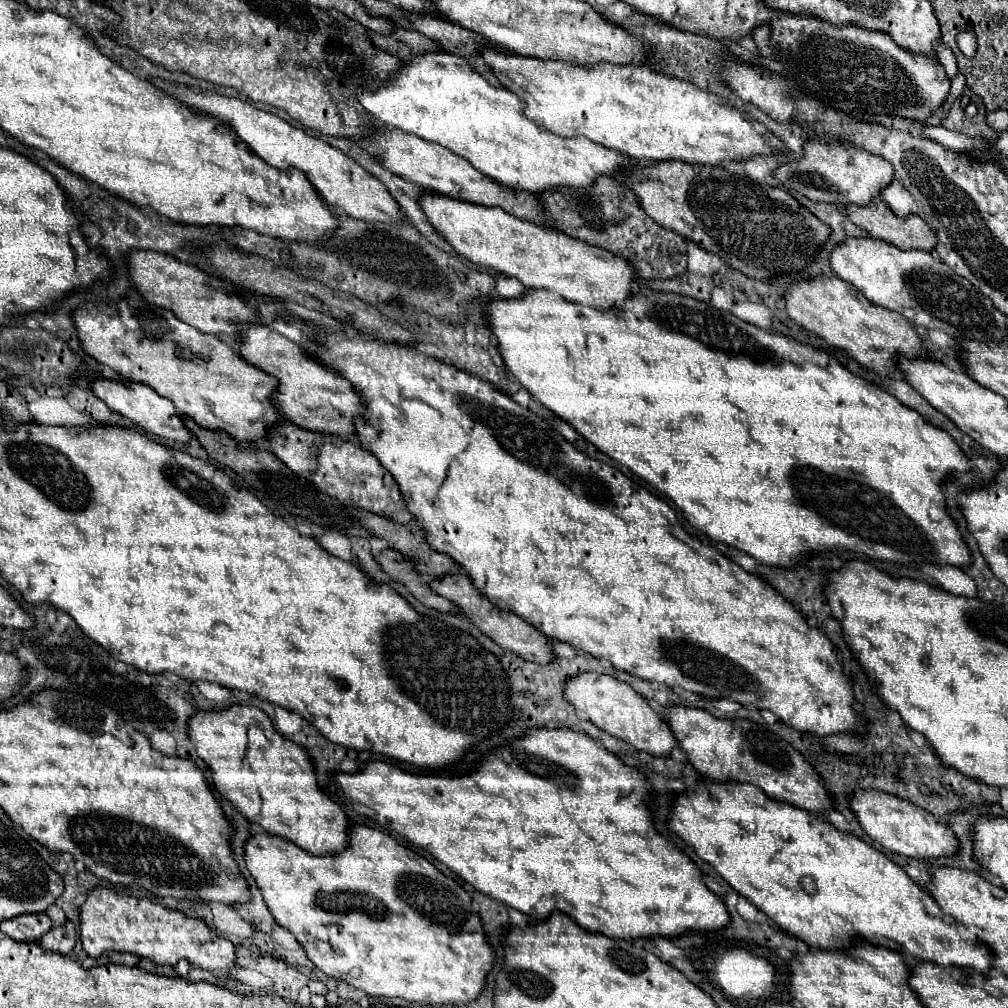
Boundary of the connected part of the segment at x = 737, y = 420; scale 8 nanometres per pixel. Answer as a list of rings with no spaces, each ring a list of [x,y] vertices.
[[[530,290],[522,298],[492,300],[486,310],[492,332],[500,342],[498,350],[504,358],[506,370],[524,388],[528,388],[536,400],[572,424],[598,450],[628,466],[648,484],[656,484],[656,488],[672,498],[672,502],[684,512],[686,520],[698,530],[706,532],[712,540],[734,546],[762,564],[782,568],[792,568],[794,564],[806,560],[812,552],[830,552],[838,548],[894,564],[946,564],[956,568],[972,564],[972,554],[958,530],[956,520],[946,512],[942,494],[942,484],[946,480],[958,478],[972,468],[966,454],[958,448],[956,440],[946,430],[930,424],[916,410],[904,406],[898,402],[898,398],[880,386],[852,374],[828,352],[800,344],[790,336],[762,330],[706,302],[668,292],[636,290],[626,300],[626,308],[622,312],[614,308],[610,312],[600,312],[592,306],[566,302],[562,296],[550,290]]]

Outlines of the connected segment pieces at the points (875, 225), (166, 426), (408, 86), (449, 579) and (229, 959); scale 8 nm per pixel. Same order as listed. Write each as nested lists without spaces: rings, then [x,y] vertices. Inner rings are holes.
[[[882,198],[872,200],[866,206],[848,204],[846,216],[856,226],[864,228],[872,238],[880,238],[898,248],[932,252],[936,246],[936,234],[920,216],[908,216],[906,220],[902,220],[888,208]]]
[[[98,378],[92,386],[94,394],[98,398],[102,398],[114,412],[130,418],[136,426],[144,428],[146,432],[152,432],[160,438],[166,438],[166,440],[176,440],[176,442],[182,442],[182,444],[188,444],[194,434],[184,426],[184,418],[178,414],[176,406],[172,404],[172,400],[160,396],[154,388],[146,386],[146,384],[138,384],[138,382],[130,382],[130,384],[120,384],[116,380],[108,380],[108,378]]]
[[[448,52],[416,56],[412,64],[404,66],[396,80],[388,82],[376,92],[360,92],[360,104],[378,120],[392,128],[400,128],[408,134],[416,134],[422,140],[436,142],[458,156],[466,158],[476,170],[500,180],[500,184],[510,188],[526,188],[532,192],[546,192],[556,188],[590,188],[596,184],[598,176],[620,178],[632,168],[632,158],[628,154],[594,144],[584,136],[558,136],[524,114],[524,100],[504,88],[490,86],[468,60],[452,56]]]
[[[448,574],[442,580],[434,580],[432,582],[432,590],[438,592],[440,596],[456,602],[462,608],[462,614],[466,618],[470,618],[484,634],[488,634],[496,644],[500,644],[502,648],[508,648],[512,652],[516,652],[518,656],[522,656],[528,662],[536,662],[536,664],[550,664],[556,656],[554,656],[554,644],[548,636],[544,636],[542,632],[538,632],[532,624],[528,624],[524,618],[516,616],[514,612],[508,610],[500,610],[496,604],[492,604],[474,584],[468,576],[464,574]]]
[[[104,886],[90,890],[86,902],[80,906],[80,940],[88,956],[98,958],[102,952],[130,952],[142,958],[150,958],[156,964],[176,966],[186,958],[192,966],[210,970],[224,982],[230,976],[230,968],[236,966],[236,948],[230,940],[212,932],[206,922],[188,918],[182,912],[168,910],[150,900],[138,900],[134,896],[118,894]]]

